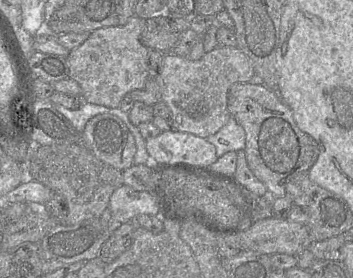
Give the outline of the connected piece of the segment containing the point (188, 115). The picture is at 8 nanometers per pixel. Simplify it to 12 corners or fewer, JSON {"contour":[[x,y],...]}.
{"contour":[[237,47],[163,56],[172,130],[207,138],[255,70]]}

